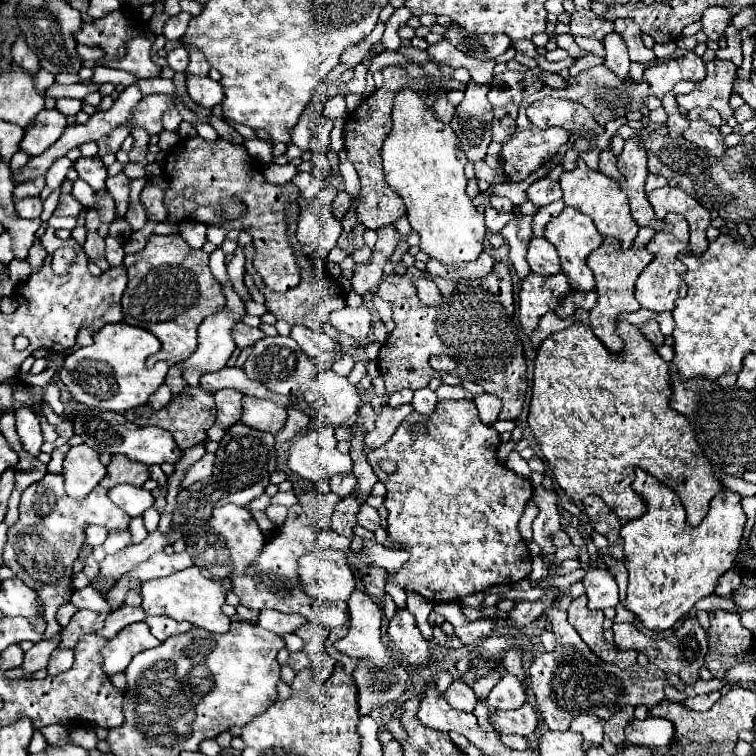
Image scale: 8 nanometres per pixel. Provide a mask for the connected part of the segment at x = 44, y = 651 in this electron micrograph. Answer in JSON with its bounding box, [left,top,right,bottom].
[23,632,61,672]

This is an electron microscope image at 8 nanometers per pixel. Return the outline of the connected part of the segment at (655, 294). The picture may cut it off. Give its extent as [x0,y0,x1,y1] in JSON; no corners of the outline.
[635,212,689,312]

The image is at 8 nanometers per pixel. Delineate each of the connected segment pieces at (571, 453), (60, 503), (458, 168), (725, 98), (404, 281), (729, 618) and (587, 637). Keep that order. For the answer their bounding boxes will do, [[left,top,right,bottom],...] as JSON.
[[529,320,723,526],[3,474,129,637],[381,88,487,264],[677,60,737,120],[377,262,527,420],[705,610,755,680],[569,596,621,662]]

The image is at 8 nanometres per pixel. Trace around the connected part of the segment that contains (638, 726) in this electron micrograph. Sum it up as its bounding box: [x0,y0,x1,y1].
[625,718,675,748]

